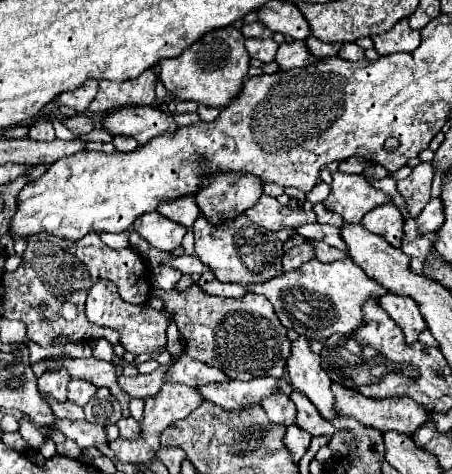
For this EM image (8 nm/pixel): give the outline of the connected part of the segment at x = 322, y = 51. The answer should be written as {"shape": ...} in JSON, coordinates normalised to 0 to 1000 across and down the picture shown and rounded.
{"shape":[[[681,76],[681,80],[673,84],[673,93],[677,93],[681,110],[686,110],[690,118],[699,118],[699,122],[743,118],[748,105],[752,105],[752,97],[757,97],[757,93],[748,93],[748,89],[739,89],[739,93],[721,93],[721,89],[712,89],[712,84],[695,80],[695,76]]]}

